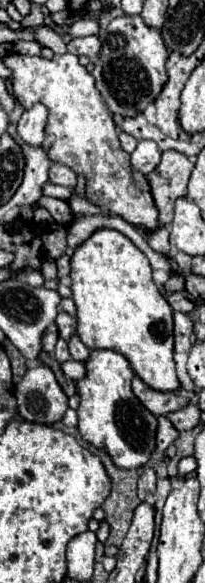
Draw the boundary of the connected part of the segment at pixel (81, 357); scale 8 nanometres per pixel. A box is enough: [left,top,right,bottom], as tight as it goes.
[69,334,89,362]

